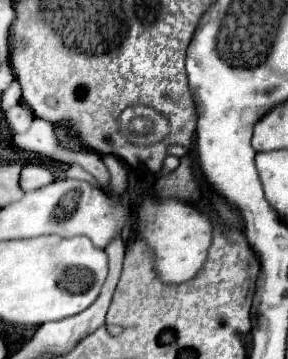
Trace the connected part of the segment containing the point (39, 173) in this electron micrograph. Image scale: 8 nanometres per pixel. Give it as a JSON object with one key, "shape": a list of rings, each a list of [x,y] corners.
{"shape":[[[27,164],[21,170],[21,178],[19,178],[19,186],[27,192],[27,190],[37,190],[49,182],[53,182],[53,174],[41,166],[41,164]]]}

